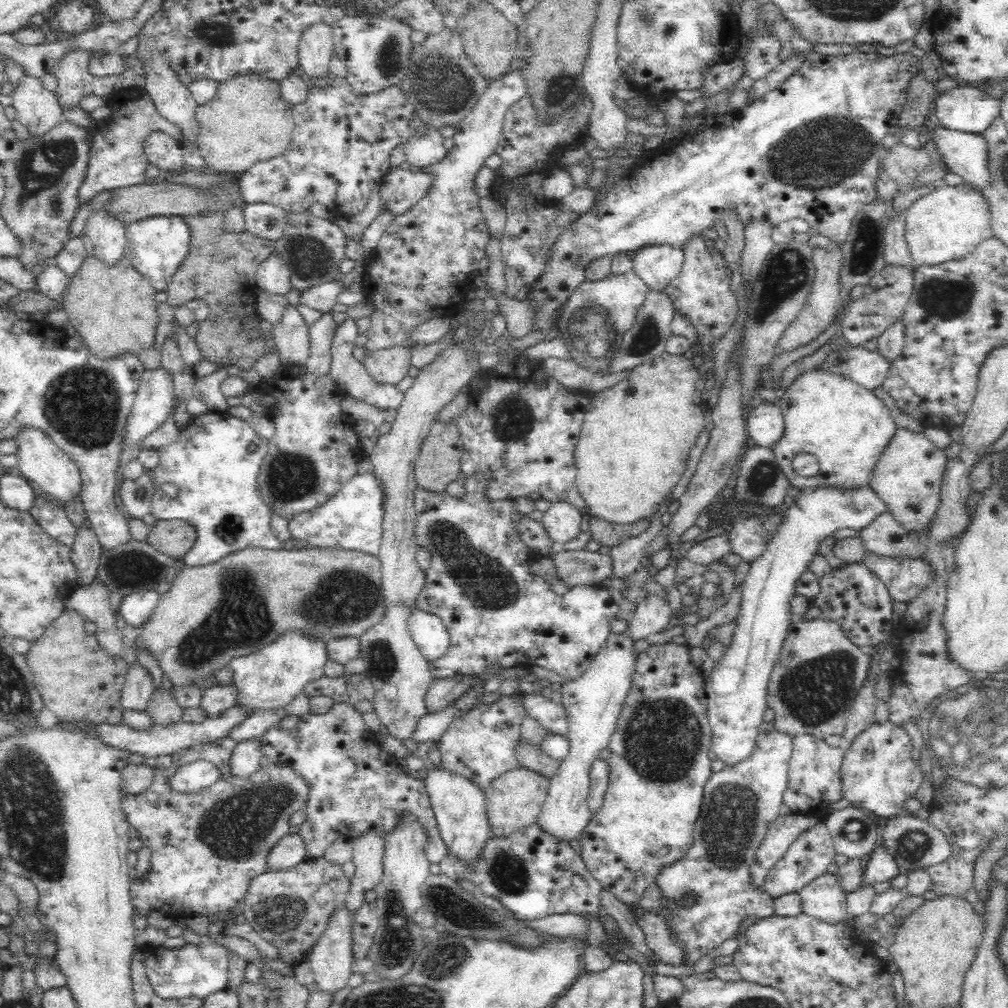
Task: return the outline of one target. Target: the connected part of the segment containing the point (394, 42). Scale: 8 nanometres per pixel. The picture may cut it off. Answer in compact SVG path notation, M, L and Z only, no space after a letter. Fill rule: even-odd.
M362 15L343 16L330 24L333 35L333 50L346 65L346 83L357 96L374 96L379 91L397 86L404 79L410 60L413 43L410 35L413 32L408 25L388 18L365 17Z

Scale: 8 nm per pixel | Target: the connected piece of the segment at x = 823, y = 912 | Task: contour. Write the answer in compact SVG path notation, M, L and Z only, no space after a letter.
M826 871L799 892L802 912L828 924L844 922L847 916L847 896L835 874Z

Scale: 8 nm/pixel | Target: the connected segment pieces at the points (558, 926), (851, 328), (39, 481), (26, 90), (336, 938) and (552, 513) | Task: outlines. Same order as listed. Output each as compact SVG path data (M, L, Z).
M566 913L543 916L536 920L522 920L522 924L549 937L570 936L570 934L584 932L587 926L587 919L583 915Z
M887 264L868 281L863 296L852 302L847 316L841 322L840 333L849 346L862 347L864 343L877 339L894 320L903 318L910 293L913 291L914 270L912 266Z
M28 427L15 438L15 441L19 446L16 466L20 474L34 485L39 494L50 496L53 502L62 507L81 498L83 484L80 469L62 449L50 440L48 435Z
M26 76L11 93L17 120L26 127L32 139L41 139L63 119L63 108L54 91L42 88L39 78Z
M340 907L330 917L325 933L307 956L318 989L336 993L347 986L354 961L351 933L348 910Z
M564 500L552 503L552 506L543 514L540 521L544 524L546 536L554 542L556 548L570 542L580 534L580 524L584 516L578 509Z

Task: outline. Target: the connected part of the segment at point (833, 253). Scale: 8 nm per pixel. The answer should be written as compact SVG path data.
M812 235L807 242L808 247L813 252L813 263L816 267L814 282L811 286L810 294L806 304L798 316L784 330L778 341L776 351L778 353L787 353L810 344L814 338L818 338L836 318L838 308L840 307L840 262L842 260L842 247L830 240L826 236Z

